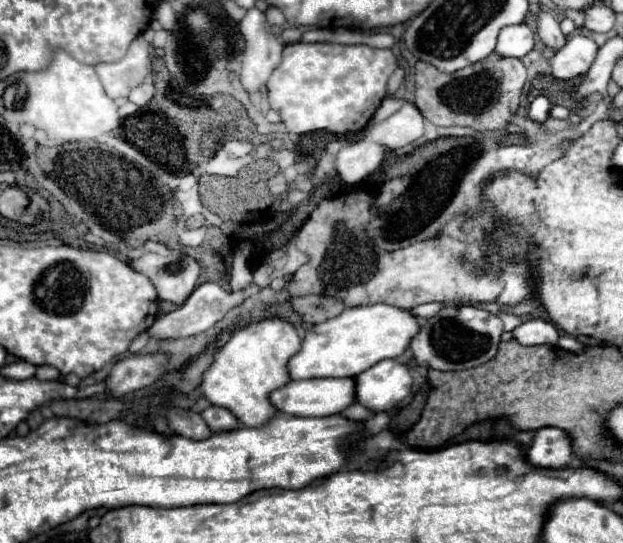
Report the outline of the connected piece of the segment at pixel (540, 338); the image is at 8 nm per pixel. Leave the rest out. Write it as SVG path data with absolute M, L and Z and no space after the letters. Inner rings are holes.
M528 319L512 333L520 345L556 345L560 339L558 329L546 319Z

